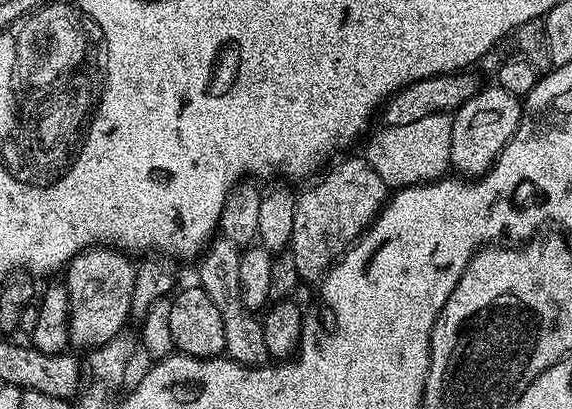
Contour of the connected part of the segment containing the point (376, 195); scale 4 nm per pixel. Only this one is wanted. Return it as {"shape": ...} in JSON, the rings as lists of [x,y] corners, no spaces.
{"shape":[[[364,157],[340,159],[320,172],[318,183],[310,182],[310,187],[296,196],[294,229],[287,251],[293,254],[293,267],[301,279],[320,280],[335,260],[364,235],[387,202],[385,183]]]}

